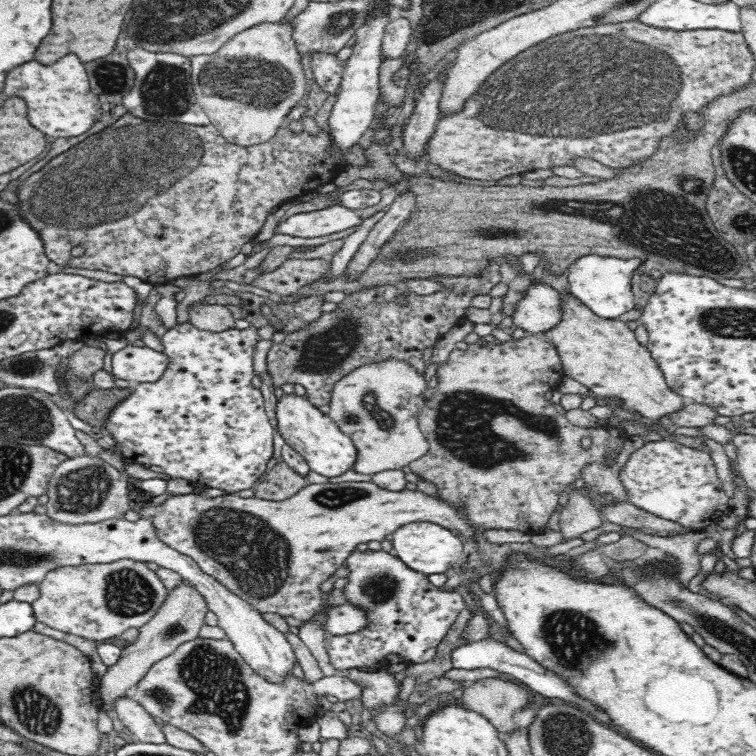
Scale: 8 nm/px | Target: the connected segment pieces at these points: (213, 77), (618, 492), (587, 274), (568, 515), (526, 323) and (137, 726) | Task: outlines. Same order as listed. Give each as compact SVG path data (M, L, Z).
M293 22L256 24L230 38L214 54L192 57L191 81L197 102L230 144L268 142L287 123L288 113L306 98L306 70L294 41Z
M594 462L584 466L580 476L584 478L587 486L594 486L599 493L607 494L607 500L626 503L628 502L626 489L622 488L622 481L620 481L618 474L619 471L616 467L609 468Z
M594 254L582 256L569 266L568 291L579 302L582 302L583 306L592 310L596 316L618 319L624 312L628 312L635 307L632 275L634 270L639 267L639 264L640 260L638 259L626 260Z
M585 487L572 488L568 495L568 505L560 508L560 529L564 542L576 539L604 523L601 513L593 507L592 499L586 496Z
M530 280L528 290L515 307L513 324L526 334L542 337L562 320L563 297L560 291L545 283Z
M122 696L114 702L114 711L122 724L126 726L136 741L164 744L166 737L164 731L156 723L146 709L132 700L129 696Z

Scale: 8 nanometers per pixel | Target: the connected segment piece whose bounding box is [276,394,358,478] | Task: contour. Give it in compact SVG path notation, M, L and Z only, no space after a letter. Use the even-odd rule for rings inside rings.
M284 394L282 398L278 398L276 417L278 432L284 438L285 444L300 453L306 459L311 470L328 478L342 476L344 472L352 470L352 466L358 458L356 445L327 414L322 413L306 397Z

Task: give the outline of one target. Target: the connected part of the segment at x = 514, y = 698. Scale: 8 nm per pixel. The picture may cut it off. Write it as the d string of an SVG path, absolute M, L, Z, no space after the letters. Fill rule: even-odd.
M494 676L476 680L476 682L464 686L461 698L462 707L482 714L482 716L486 717L502 734L508 734L508 732L518 730L518 725L514 723L512 718L514 718L516 710L525 708L526 702L528 702L528 693L526 689L519 684Z

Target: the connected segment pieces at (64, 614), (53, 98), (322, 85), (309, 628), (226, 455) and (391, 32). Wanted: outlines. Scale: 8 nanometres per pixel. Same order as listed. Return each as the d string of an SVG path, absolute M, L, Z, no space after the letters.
M118 560L111 564L61 567L52 570L39 583L39 597L31 604L36 620L60 632L82 636L87 640L106 641L121 637L130 628L144 626L160 610L169 590L161 579L142 562Z
M76 54L60 58L52 66L42 66L40 62L26 62L10 70L6 78L4 92L8 96L22 96L28 102L30 124L48 134L48 138L72 138L90 130L100 118L98 96L90 90L88 74L84 64Z
M312 54L310 65L312 65L316 85L326 94L337 97L346 64L346 61L338 60L336 55Z
M310 620L299 628L297 635L312 652L314 658L318 662L322 673L325 676L332 676L337 674L334 666L330 662L328 650L325 644L326 630L322 628L320 620Z
M190 321L176 323L162 336L163 353L168 355L168 368L156 382L133 384L130 392L107 416L104 432L116 441L114 450L126 462L160 466L171 478L184 478L204 488L220 488L237 493L253 488L266 472L272 458L274 428L264 411L260 389L252 385L254 350L260 336L254 325L239 330L232 327L222 332L196 328Z
M404 17L391 19L386 26L381 44L382 59L398 59L405 54L412 36L413 28L408 19Z

